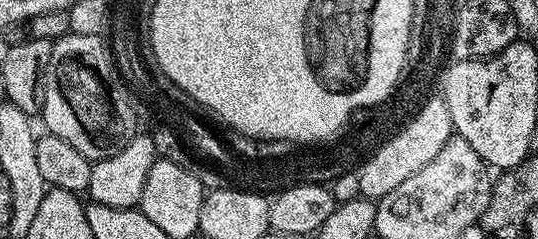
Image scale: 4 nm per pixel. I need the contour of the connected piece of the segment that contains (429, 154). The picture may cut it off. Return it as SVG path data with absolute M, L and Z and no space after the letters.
M441 102L429 103L425 111L421 112L416 123L413 123L413 126L409 127L401 138L389 143L388 147L380 152L377 159L373 159L373 162L365 169L365 175L358 177L359 189L364 198L374 201L381 199L387 193L391 193L391 189L396 189L401 182L407 181L415 173L419 173L419 169L423 169L423 165L427 165L427 161L435 161L435 155L449 141L449 117L445 107L438 109L440 105Z

